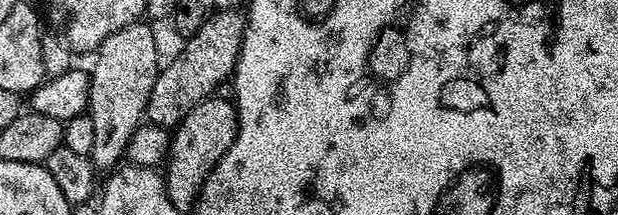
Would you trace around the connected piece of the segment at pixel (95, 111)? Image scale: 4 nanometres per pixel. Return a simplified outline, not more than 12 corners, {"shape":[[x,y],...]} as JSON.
{"shape":[[138,20],[95,50],[90,160],[121,164],[162,61]]}

